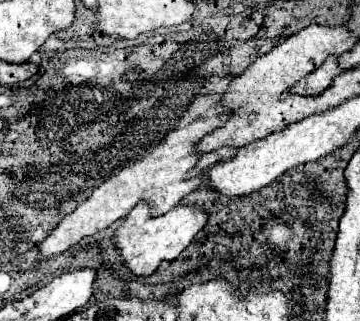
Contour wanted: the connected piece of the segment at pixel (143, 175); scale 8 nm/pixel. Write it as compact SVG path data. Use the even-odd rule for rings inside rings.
M217 113L213 117L197 119L181 129L171 131L147 157L143 157L141 161L137 161L131 167L121 169L117 175L113 175L105 183L101 183L85 203L81 203L75 211L71 211L67 217L63 217L61 223L49 233L49 237L41 245L41 259L61 255L69 247L73 247L77 241L81 241L83 237L103 231L117 219L125 217L141 201L147 201L151 205L151 211L155 211L153 215L163 215L169 209L173 209L185 195L189 195L199 185L203 185L203 181L207 181L207 169L203 173L199 173L197 177L185 179L185 175L203 157L203 153L197 149L199 141L207 133L211 133L215 127L221 127L229 117L231 117L231 113Z

